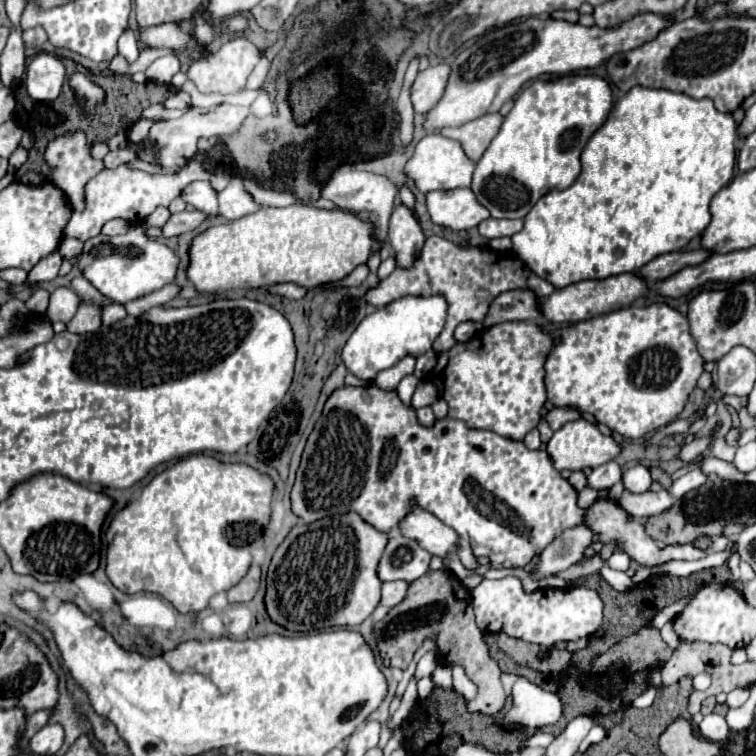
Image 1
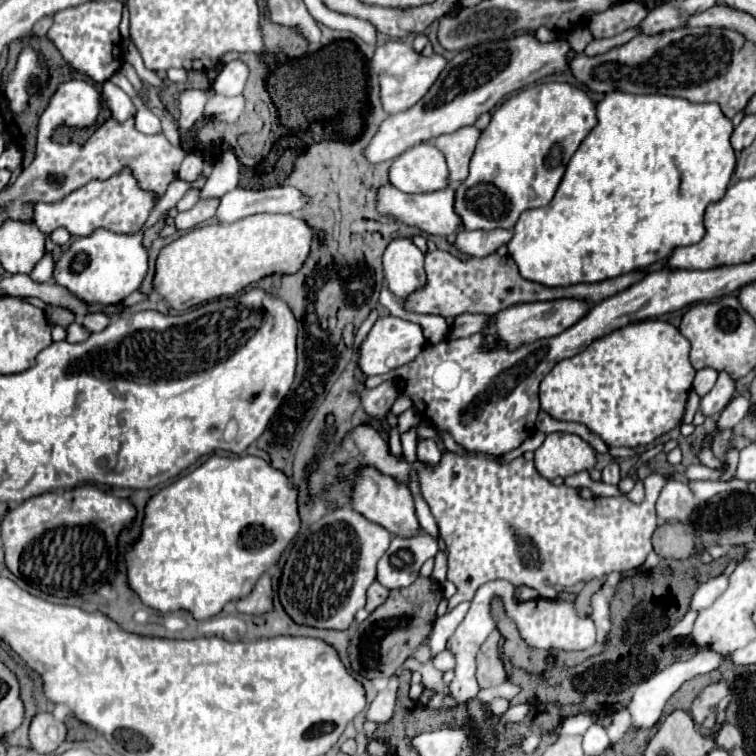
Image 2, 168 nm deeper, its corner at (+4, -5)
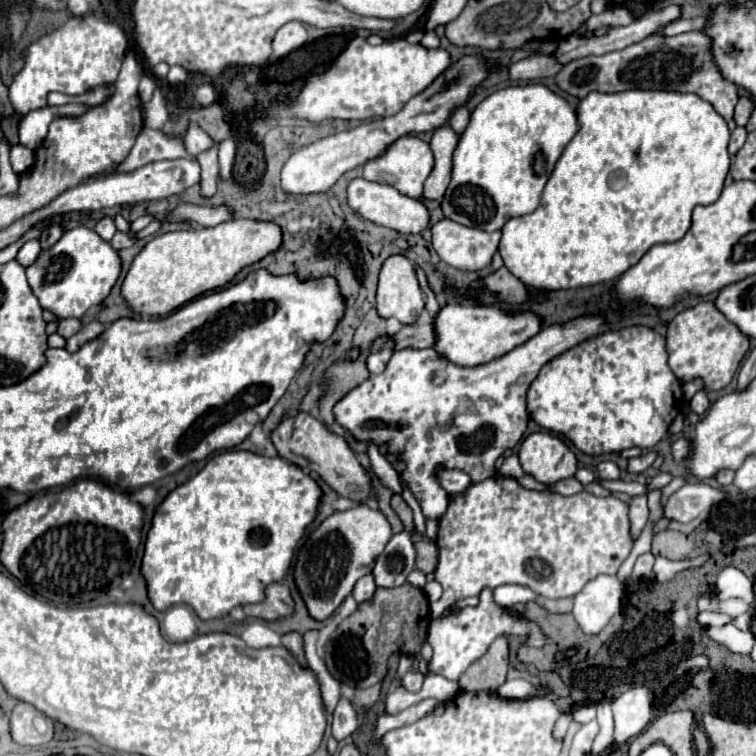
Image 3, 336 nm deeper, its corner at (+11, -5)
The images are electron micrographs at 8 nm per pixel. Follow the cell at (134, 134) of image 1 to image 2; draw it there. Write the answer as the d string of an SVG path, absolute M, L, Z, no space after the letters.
M128 167L118 171L108 179L92 179L84 187L76 189L60 203L34 203L34 223L40 231L50 233L58 227L66 227L74 237L88 237L96 229L108 229L116 233L136 233L144 227L152 207L156 205L156 195L152 191L140 189L136 177Z

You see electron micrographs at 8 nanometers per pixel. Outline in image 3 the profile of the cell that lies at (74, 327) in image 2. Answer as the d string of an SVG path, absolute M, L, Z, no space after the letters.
M89 321L89 323L83 323L81 325L81 329L73 335L73 337L69 337L67 339L67 351L77 351L81 345L85 345L87 341L91 341L91 339L95 339L95 337L99 337L101 333L105 331L105 325L101 325L99 321Z

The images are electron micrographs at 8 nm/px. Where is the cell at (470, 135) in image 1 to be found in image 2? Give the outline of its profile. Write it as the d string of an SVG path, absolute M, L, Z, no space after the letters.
M472 125L472 127L462 127L456 133L440 135L438 139L434 139L434 145L446 155L450 169L450 185L460 183L468 177L468 165L480 135L482 131Z

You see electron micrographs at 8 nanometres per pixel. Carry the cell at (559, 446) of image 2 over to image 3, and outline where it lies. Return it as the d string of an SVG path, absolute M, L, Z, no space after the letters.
M531 433L519 447L519 463L539 483L555 483L573 477L577 459L573 451L551 433Z

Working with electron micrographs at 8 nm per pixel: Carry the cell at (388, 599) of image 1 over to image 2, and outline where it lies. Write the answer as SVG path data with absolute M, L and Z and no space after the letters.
M374 581L374 583L370 585L370 589L368 589L368 603L366 603L366 609L372 613L374 609L378 609L378 607L388 599L388 595L390 595L390 591L388 591L384 585L380 585L378 581Z

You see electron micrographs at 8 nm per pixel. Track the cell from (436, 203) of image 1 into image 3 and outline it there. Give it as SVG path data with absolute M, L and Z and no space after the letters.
M361 177L353 179L347 185L347 203L363 219L369 219L369 221L373 221L377 225L383 225L383 227L397 229L401 233L413 233L415 235L421 229L425 229L427 221L429 221L429 213L427 213L427 209L423 207L421 201L401 195L395 187L389 187L385 183L373 183L373 181L367 181L367 179L361 179Z

